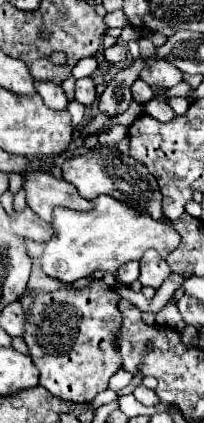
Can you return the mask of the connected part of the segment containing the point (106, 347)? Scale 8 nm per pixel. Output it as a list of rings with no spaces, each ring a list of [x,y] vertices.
[[[93,280],[89,286],[81,288],[81,290],[57,290],[57,292],[23,292],[23,298],[19,298],[23,302],[23,308],[27,310],[27,334],[25,334],[25,342],[31,350],[31,358],[35,362],[35,366],[39,368],[41,372],[41,378],[39,378],[39,384],[43,388],[47,388],[51,394],[63,398],[63,400],[93,400],[99,392],[107,390],[107,384],[109,384],[109,378],[121,368],[121,358],[119,358],[119,352],[115,350],[115,330],[119,330],[119,322],[121,322],[121,314],[117,310],[117,300],[119,296],[117,294],[111,294],[111,290],[101,282],[101,280]]]

